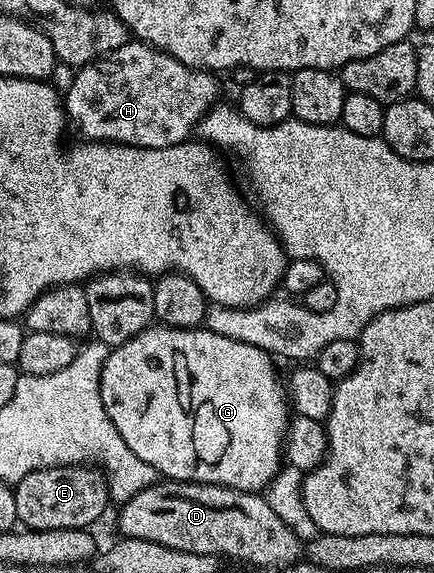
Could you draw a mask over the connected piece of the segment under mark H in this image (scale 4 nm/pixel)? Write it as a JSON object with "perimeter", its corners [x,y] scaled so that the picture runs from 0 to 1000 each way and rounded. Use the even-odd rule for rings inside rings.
{"perimeter":[[[300,68],[281,82],[173,122],[143,182],[187,241],[339,260],[401,257],[454,230],[461,211],[500,182],[500,129],[440,120],[329,72]]]}

